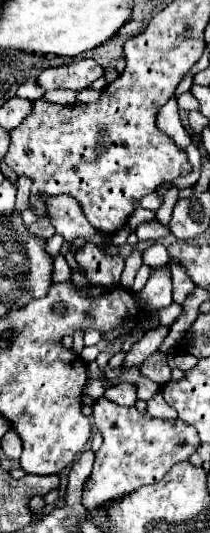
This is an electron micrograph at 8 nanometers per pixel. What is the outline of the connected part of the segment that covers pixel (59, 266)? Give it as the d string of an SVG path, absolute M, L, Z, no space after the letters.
M57 254L57 256L55 256L55 272L53 272L53 282L57 282L57 280L67 280L69 276L71 276L71 268L69 268L69 264L67 264L65 256L63 256L63 254Z

